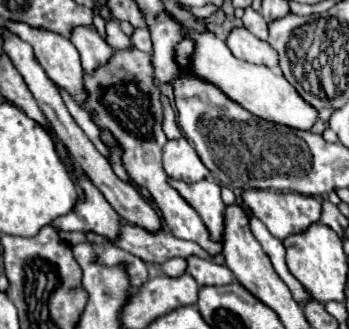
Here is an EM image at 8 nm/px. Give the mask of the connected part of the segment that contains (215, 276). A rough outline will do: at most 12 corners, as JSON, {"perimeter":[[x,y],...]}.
{"perimeter":[[188,256],[186,272],[198,286],[232,282],[226,266]]}

